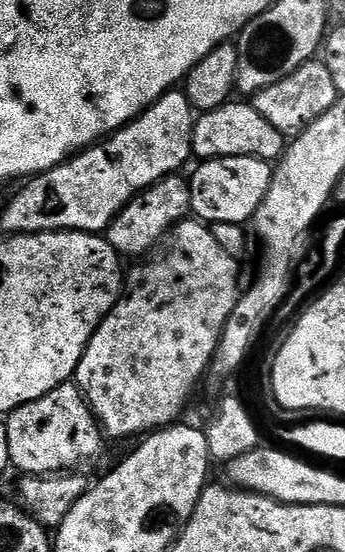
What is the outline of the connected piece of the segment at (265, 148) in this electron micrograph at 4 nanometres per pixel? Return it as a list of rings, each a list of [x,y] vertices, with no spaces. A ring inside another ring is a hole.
[[[231,102],[211,112],[203,112],[195,119],[192,146],[194,156],[199,161],[233,156],[251,156],[267,162],[274,162],[281,157],[288,147],[288,138],[264,114],[255,110],[253,103]]]

